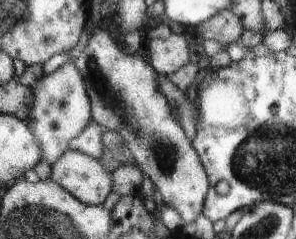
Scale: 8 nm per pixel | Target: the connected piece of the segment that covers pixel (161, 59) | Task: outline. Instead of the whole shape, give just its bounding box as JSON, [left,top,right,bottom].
[144,33,189,76]

